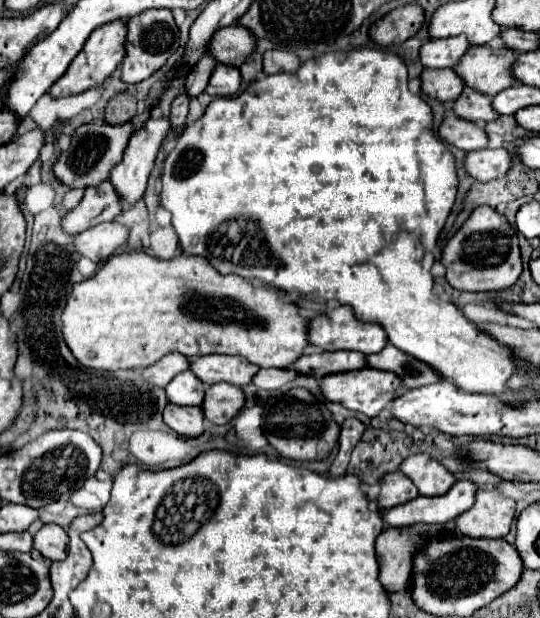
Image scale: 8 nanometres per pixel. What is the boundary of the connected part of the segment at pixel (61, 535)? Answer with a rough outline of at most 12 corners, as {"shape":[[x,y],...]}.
{"shape":[[44,524],[34,548],[48,560],[64,560],[68,534],[58,524]]}

